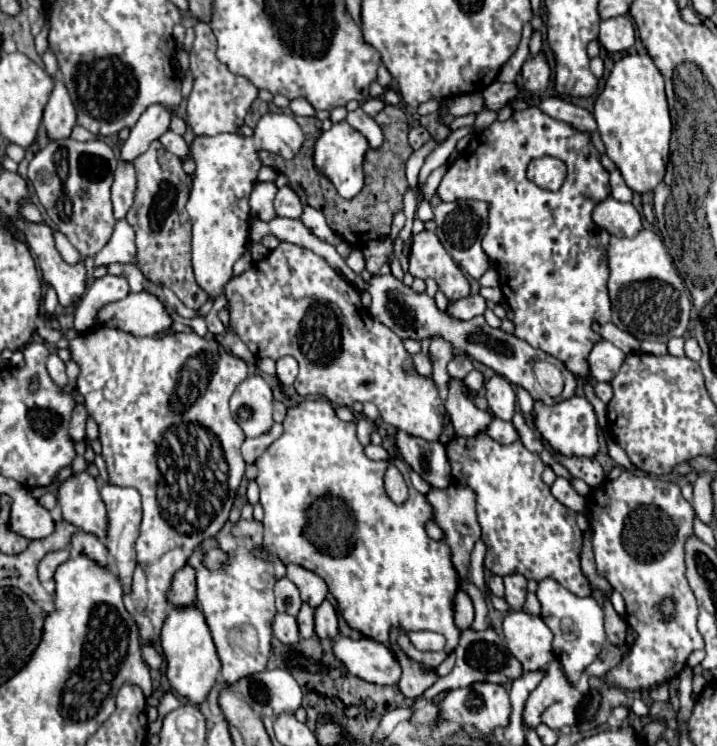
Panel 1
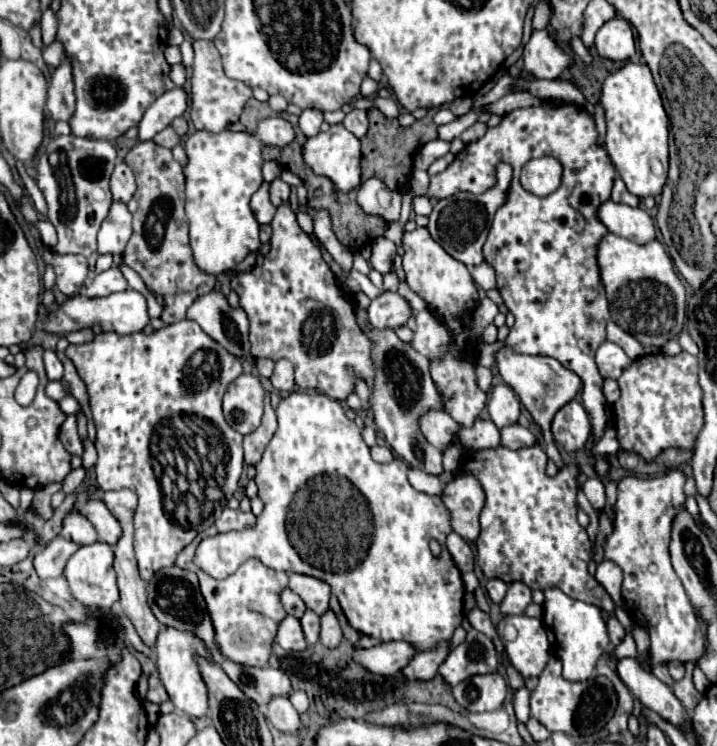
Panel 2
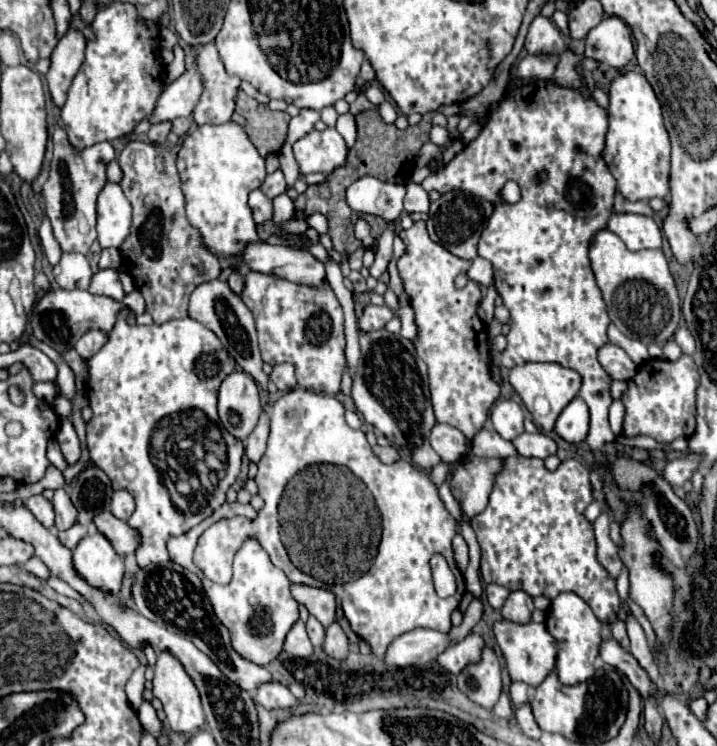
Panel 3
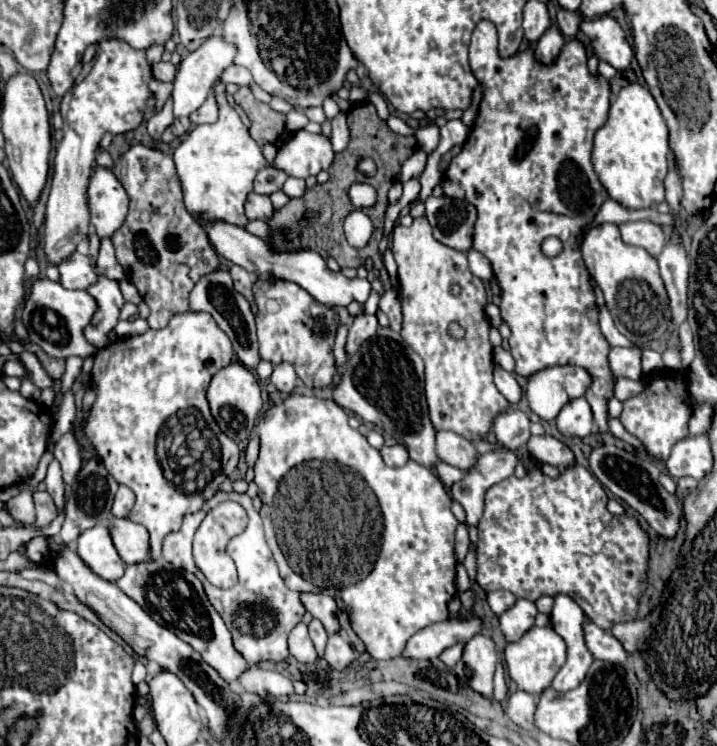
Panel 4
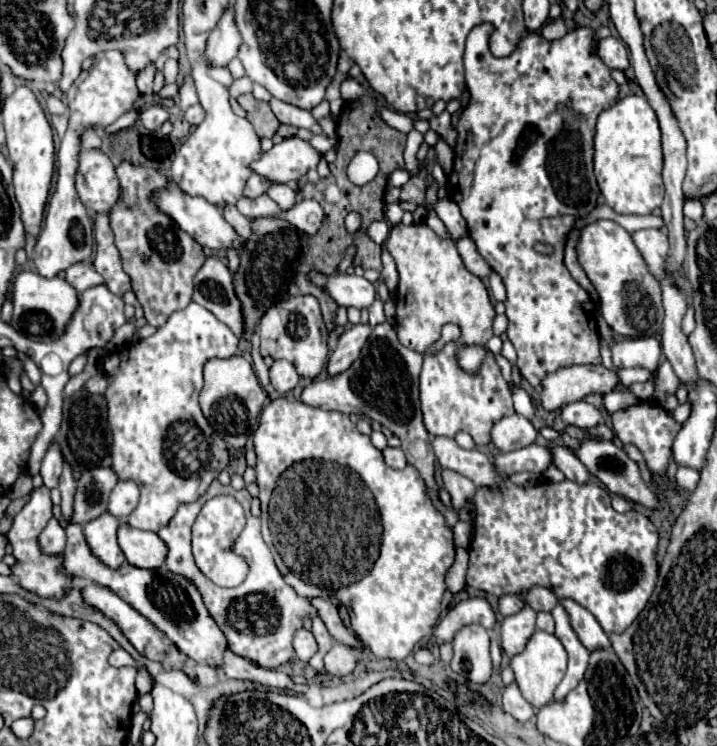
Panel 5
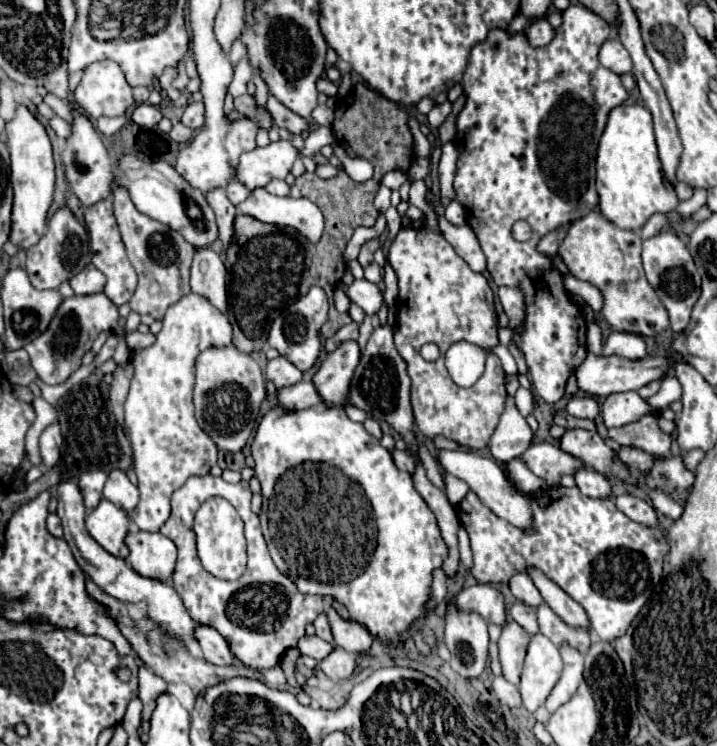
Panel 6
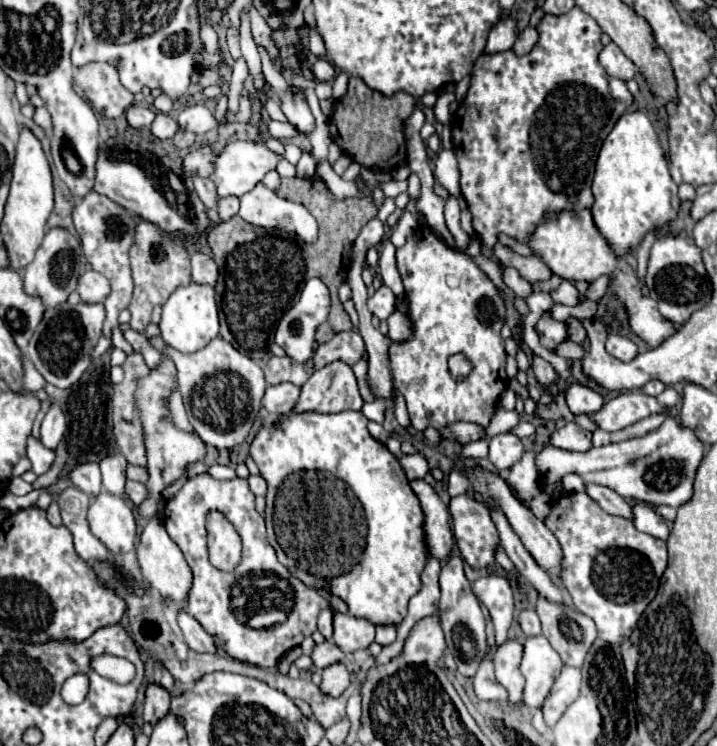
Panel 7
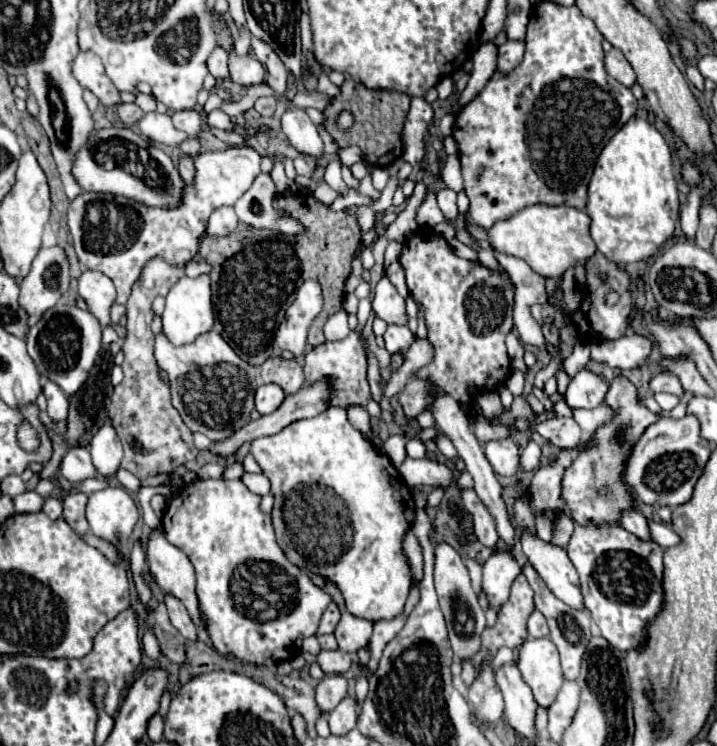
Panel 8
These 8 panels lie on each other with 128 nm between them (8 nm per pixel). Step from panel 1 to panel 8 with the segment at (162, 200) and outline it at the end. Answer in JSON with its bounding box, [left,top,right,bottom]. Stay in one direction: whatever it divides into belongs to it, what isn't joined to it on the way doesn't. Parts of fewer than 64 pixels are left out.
[108,258,198,480]

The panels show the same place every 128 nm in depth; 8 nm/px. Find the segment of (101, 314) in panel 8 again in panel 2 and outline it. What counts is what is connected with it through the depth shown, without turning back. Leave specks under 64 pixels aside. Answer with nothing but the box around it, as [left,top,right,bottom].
[40,248,88,296]

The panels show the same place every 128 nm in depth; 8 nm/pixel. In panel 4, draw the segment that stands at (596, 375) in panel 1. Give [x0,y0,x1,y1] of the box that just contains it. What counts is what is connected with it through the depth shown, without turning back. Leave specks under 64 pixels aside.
[610,346,642,380]

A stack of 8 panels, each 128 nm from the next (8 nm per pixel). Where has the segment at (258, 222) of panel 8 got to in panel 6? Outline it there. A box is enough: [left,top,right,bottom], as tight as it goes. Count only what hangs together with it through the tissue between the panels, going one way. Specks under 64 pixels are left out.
[238,188,324,242]

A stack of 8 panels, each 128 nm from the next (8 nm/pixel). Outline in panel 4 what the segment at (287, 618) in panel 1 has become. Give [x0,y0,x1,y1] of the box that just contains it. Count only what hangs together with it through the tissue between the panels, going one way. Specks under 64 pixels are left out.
[288,622,318,662]

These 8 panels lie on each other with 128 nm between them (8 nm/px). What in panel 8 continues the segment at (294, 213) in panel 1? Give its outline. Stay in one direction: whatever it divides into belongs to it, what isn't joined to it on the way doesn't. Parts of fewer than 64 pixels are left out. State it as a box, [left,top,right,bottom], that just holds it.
[206,206,238,236]

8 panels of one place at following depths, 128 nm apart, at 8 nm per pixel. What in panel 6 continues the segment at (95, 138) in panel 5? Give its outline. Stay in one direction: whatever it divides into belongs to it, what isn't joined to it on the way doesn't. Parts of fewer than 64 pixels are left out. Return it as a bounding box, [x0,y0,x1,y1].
[50,116,70,138]

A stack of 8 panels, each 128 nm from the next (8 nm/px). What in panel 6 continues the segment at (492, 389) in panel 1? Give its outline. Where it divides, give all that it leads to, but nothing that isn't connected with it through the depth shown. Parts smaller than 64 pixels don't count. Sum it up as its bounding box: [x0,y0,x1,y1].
[488,398,532,464]

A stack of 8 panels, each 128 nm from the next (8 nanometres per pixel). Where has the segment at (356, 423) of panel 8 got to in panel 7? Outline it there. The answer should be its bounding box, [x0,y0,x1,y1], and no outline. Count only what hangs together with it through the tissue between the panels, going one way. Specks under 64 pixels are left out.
[274,362,364,422]

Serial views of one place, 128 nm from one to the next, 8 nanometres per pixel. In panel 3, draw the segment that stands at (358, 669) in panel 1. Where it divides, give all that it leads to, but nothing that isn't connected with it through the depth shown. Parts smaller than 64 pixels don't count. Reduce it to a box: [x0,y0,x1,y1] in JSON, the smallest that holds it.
[384,628,452,666]

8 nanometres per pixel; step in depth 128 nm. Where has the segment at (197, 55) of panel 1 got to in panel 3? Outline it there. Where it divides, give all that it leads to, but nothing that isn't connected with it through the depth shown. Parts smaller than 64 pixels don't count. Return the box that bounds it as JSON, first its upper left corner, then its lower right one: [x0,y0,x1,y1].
[194,44,240,124]

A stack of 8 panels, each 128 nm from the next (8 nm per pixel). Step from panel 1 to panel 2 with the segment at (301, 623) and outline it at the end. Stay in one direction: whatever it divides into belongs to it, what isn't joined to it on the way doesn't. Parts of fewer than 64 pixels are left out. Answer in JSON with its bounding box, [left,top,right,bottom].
[302,610,320,644]

